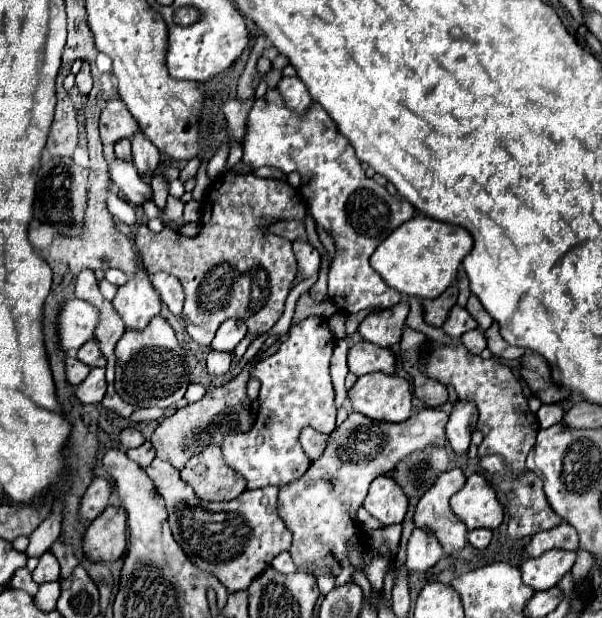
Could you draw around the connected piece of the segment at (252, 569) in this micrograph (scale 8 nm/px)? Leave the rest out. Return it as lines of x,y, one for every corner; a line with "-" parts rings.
155,458
145,472
167,504
175,542
197,568
213,574
229,592
247,590
277,554
289,550
291,534
277,516
277,488
245,490
231,502
205,502
195,496
193,488
181,480
179,470
169,462

